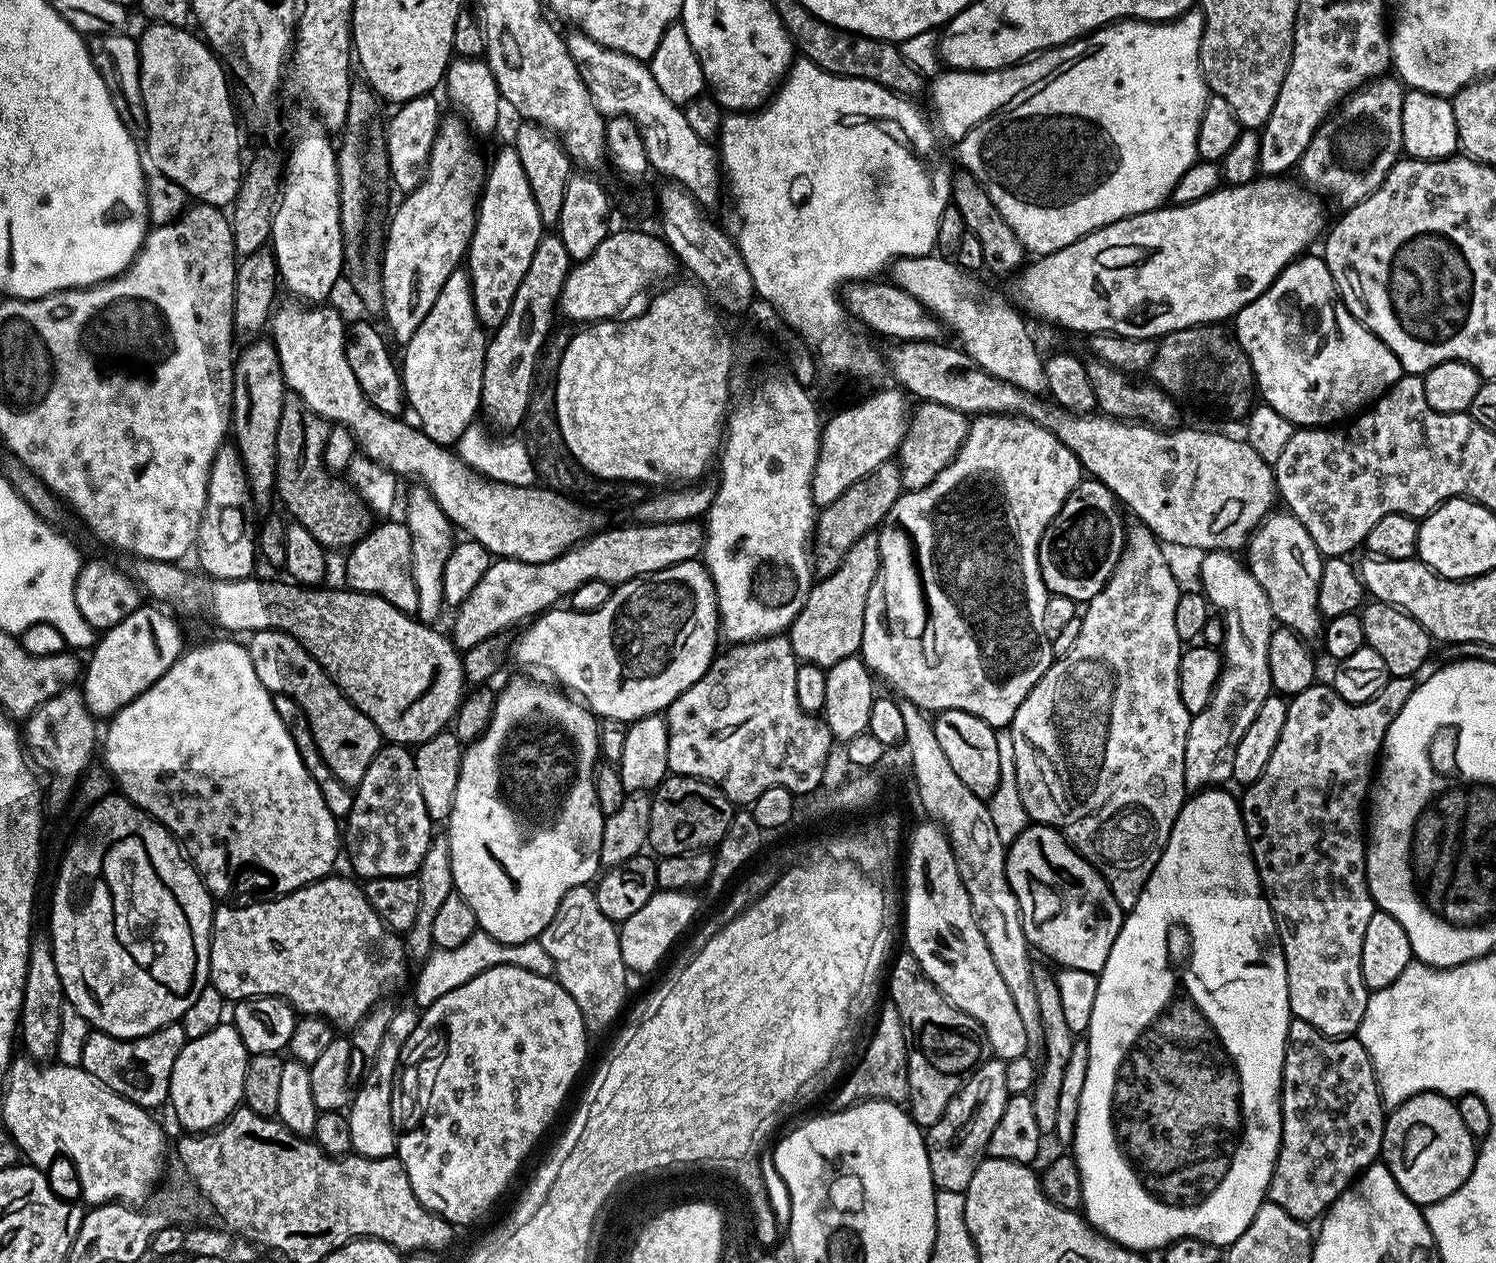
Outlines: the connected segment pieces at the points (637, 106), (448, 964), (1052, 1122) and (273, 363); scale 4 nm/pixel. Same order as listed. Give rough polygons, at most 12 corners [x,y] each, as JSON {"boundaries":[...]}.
{"boundaries":[[[566,40],[594,106],[629,116],[649,165],[697,204],[720,196],[717,149],[647,63]],[[478,930],[454,950],[436,948],[419,965],[417,1002],[503,964],[539,976],[552,959],[539,939],[503,944]],[[1033,971],[1044,1061],[1031,1090],[1041,1133],[1058,1122],[1074,1033],[1056,976]],[[271,339],[234,360],[230,428],[257,509],[274,500],[286,385]]]}

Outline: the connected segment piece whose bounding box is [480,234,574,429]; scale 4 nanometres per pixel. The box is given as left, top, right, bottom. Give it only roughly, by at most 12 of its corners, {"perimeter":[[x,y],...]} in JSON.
{"perimeter":[[541,236],[484,355],[480,407],[519,429],[573,263]]}

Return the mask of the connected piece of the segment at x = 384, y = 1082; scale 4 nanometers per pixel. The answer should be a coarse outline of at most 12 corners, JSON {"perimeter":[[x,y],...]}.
{"perimeter":[[401,1007],[346,1109],[352,1152],[396,1156],[392,1083],[418,1012]]}

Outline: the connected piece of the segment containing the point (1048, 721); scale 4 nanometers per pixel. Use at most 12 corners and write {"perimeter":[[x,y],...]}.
{"perimeter":[[1139,522],[1010,731],[1130,910],[1186,803],[1181,585]]}

